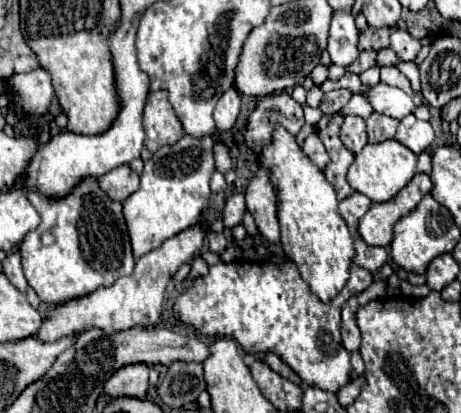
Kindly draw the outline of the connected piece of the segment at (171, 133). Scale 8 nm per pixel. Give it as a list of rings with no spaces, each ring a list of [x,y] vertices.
[[[159,89],[149,93],[143,113],[143,129],[145,129],[145,147],[155,153],[163,145],[175,145],[179,139],[183,139],[183,127],[177,119],[169,99],[167,91]]]

